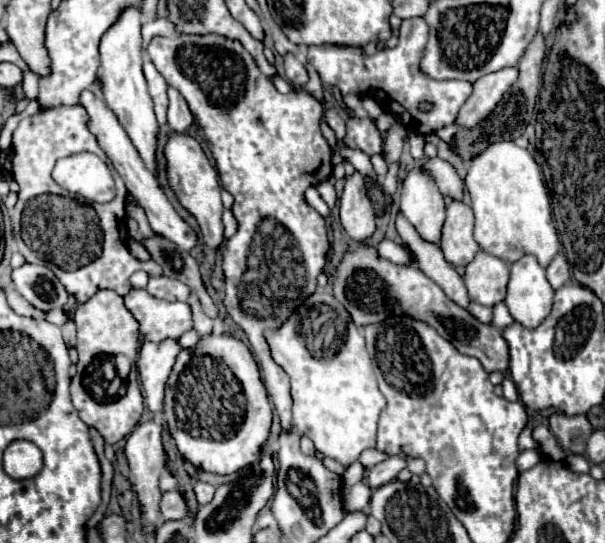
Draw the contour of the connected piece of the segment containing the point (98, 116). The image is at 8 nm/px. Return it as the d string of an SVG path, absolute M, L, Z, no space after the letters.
M83 91L81 93L81 101L79 101L87 113L89 113L89 129L91 133L97 137L101 149L107 153L107 157L111 159L113 167L117 169L117 173L123 177L123 181L127 181L127 191L133 197L133 201L137 205L141 205L145 209L145 215L149 219L149 225L155 233L167 237L169 241L173 241L175 245L183 247L183 249L193 249L197 245L197 235L195 231L177 215L177 211L173 209L173 205L169 203L169 199L165 197L165 193L161 191L157 179L153 177L153 173L145 167L143 159L139 159L139 153L135 151L135 145L131 143L129 135L123 131L123 127L119 125L117 117L113 115L113 111L103 103L103 99L99 99L93 91Z

